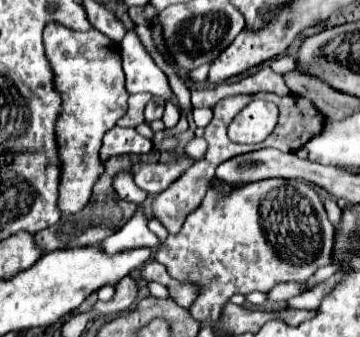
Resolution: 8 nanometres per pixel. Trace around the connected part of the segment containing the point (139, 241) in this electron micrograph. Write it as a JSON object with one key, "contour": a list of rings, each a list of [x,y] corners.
{"contour":[[[142,210],[134,214],[130,222],[126,222],[120,232],[112,234],[102,242],[102,248],[112,254],[112,252],[122,252],[126,248],[158,248],[158,238],[148,230],[147,219]]]}

